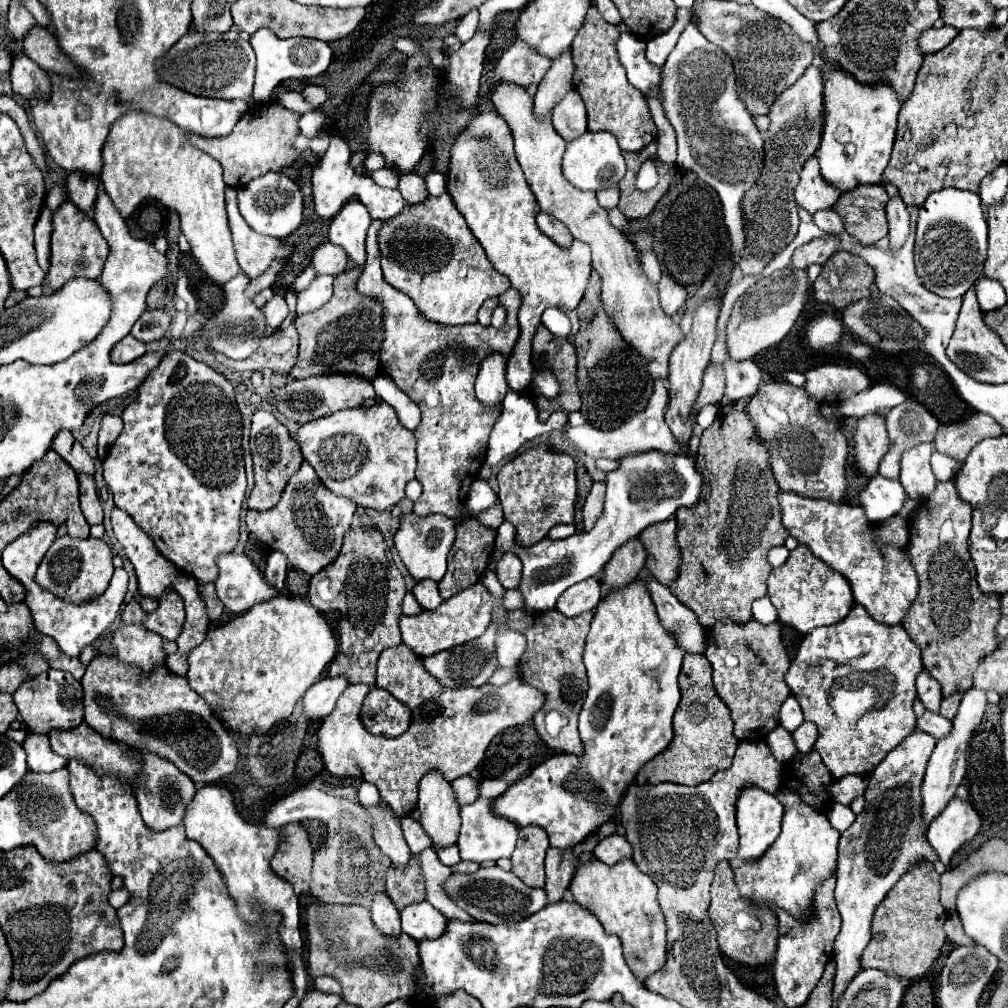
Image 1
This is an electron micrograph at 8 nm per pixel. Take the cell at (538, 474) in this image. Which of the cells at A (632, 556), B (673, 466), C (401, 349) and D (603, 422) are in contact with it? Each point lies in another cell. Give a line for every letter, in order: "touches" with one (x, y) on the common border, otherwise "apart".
A: apart
B: touches (533, 543)
C: touches (502, 510)
D: apart

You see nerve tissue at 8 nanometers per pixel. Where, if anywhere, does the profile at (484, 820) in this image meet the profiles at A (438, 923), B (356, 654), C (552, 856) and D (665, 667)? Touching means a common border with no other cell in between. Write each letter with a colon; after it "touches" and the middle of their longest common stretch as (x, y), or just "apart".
A: apart
B: apart
C: apart
D: touches (502, 816)

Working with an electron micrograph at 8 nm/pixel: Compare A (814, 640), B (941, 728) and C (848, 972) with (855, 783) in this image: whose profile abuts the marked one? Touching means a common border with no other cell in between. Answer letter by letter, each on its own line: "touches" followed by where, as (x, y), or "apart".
A: touches (851, 774)
B: apart
C: touches (867, 786)

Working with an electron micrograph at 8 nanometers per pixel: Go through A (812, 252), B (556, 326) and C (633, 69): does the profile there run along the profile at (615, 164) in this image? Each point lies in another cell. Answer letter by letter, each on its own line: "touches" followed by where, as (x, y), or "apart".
A: apart
B: apart
C: apart

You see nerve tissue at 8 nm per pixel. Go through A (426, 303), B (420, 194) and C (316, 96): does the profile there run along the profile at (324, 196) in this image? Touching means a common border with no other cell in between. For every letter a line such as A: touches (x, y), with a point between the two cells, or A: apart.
A: touches (396, 214)
B: touches (400, 192)
C: apart

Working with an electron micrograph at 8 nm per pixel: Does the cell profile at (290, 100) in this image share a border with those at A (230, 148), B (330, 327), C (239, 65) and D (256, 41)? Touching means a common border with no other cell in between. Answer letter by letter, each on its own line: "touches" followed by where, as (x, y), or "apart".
A: touches (285, 107)
B: apart
C: apart
D: touches (273, 89)

